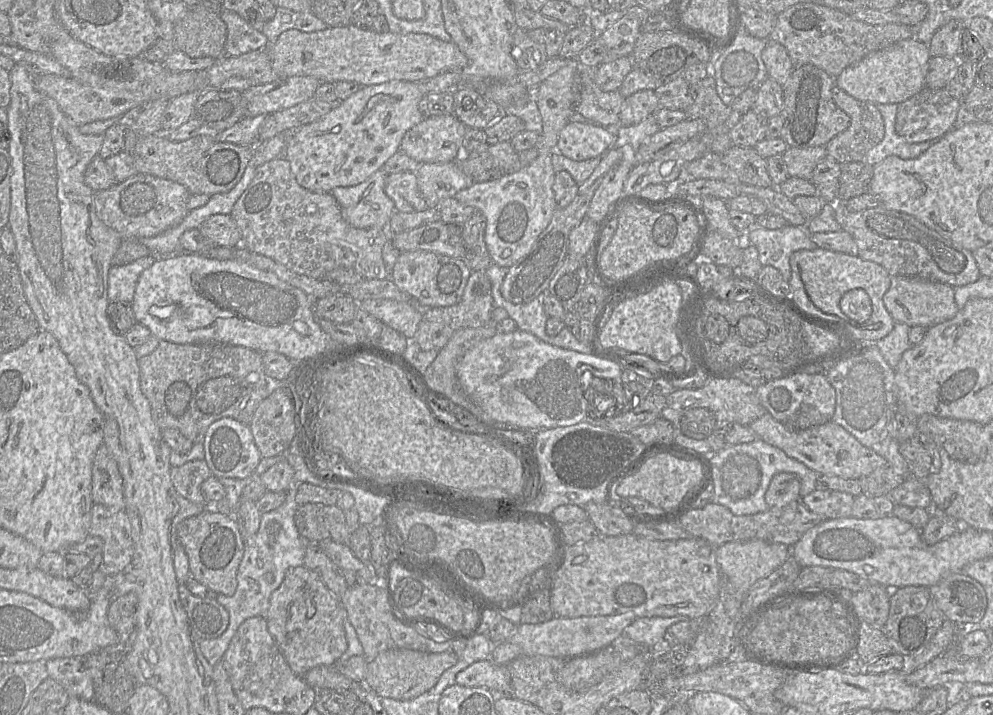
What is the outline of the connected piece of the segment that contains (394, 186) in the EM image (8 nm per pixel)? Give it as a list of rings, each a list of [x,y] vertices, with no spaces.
[[[412,171],[388,174],[384,191],[394,202],[395,211],[411,213],[427,208],[427,203],[418,190],[416,175]]]

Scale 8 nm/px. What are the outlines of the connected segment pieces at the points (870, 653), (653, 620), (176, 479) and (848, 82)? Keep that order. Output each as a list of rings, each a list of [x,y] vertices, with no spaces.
[[[862,621],[859,629],[856,658],[863,666],[882,656],[896,653],[897,651],[883,629],[875,628]]]
[[[687,616],[636,618],[623,630],[622,637],[650,648],[655,654],[665,647],[664,634],[671,625],[690,620]]]
[[[204,459],[172,467],[170,475],[176,491],[181,496],[194,504],[208,504],[202,494],[201,485],[212,473]]]
[[[915,38],[901,40],[886,49],[873,52],[845,68],[835,85],[856,100],[872,104],[900,104],[926,87],[930,52],[927,44]]]

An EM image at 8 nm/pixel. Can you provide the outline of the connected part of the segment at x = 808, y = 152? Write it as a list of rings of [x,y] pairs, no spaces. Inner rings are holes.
[[[826,146],[810,148],[788,147],[782,154],[788,177],[811,180],[816,166],[827,157]]]

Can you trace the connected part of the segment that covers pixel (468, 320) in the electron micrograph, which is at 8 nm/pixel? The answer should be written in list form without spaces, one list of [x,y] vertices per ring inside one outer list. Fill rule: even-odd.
[[[471,271],[463,296],[457,304],[423,309],[422,319],[414,338],[424,351],[440,350],[456,331],[480,327],[488,322],[492,318],[493,308],[491,283],[486,271]]]

